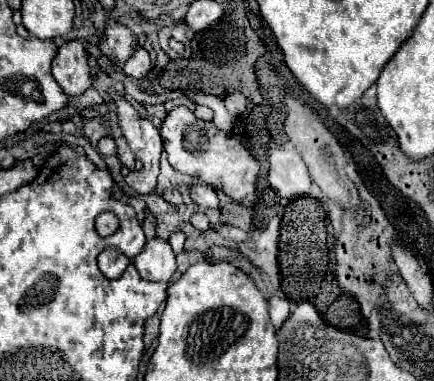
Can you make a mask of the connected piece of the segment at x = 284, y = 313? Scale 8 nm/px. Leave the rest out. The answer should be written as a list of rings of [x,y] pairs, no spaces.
[[[275,294],[269,296],[269,314],[271,314],[271,322],[275,328],[279,328],[279,324],[283,322],[283,318],[287,318],[291,312],[291,304],[285,298],[279,298]]]

